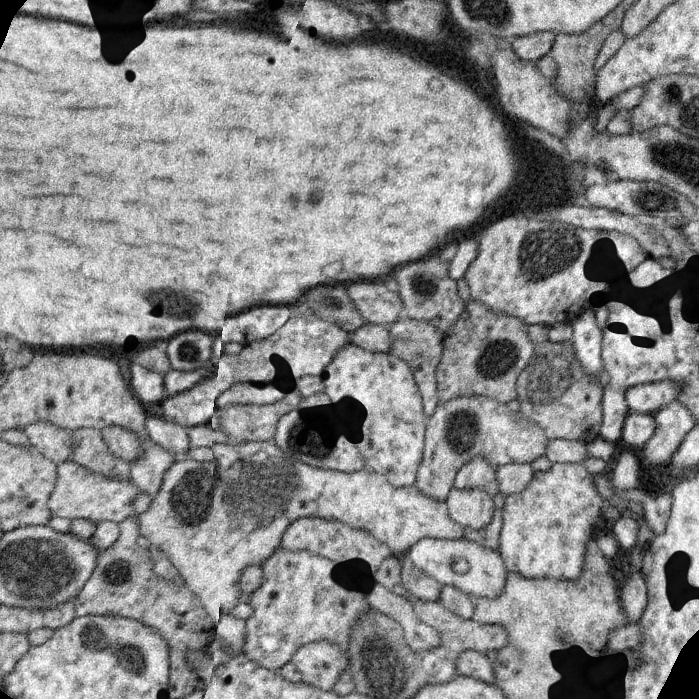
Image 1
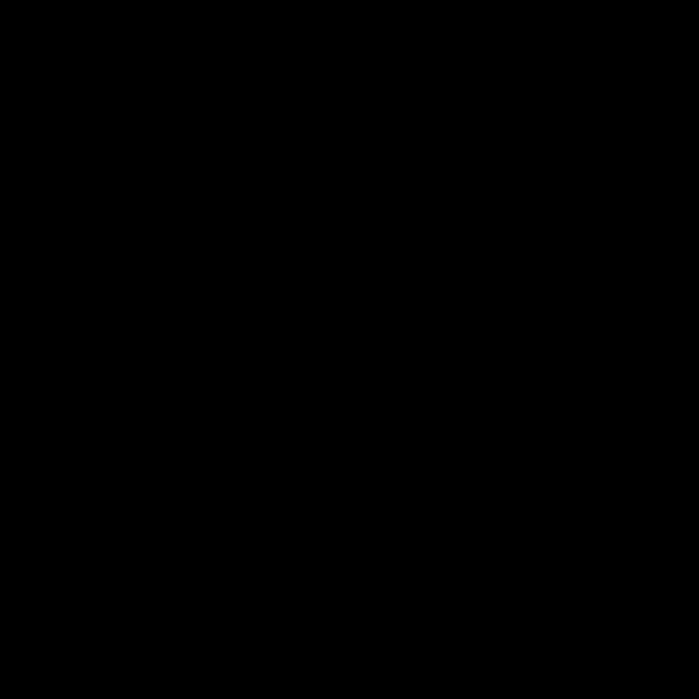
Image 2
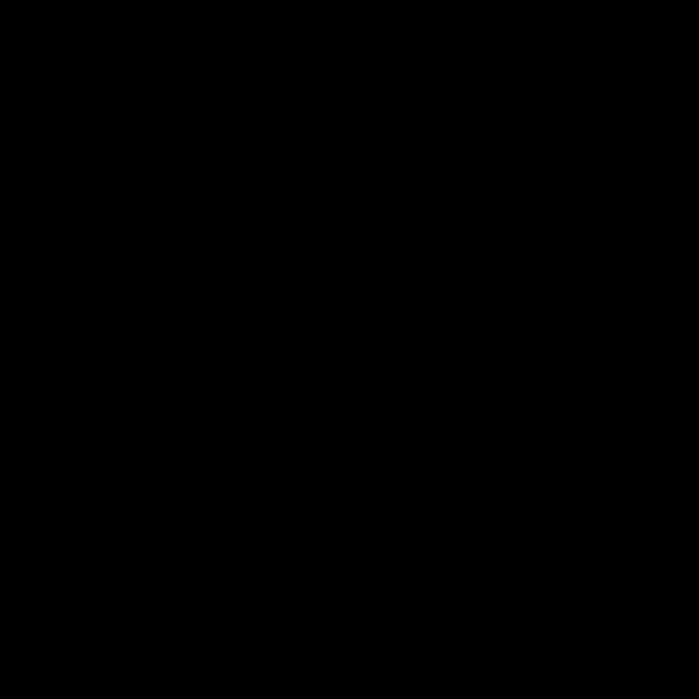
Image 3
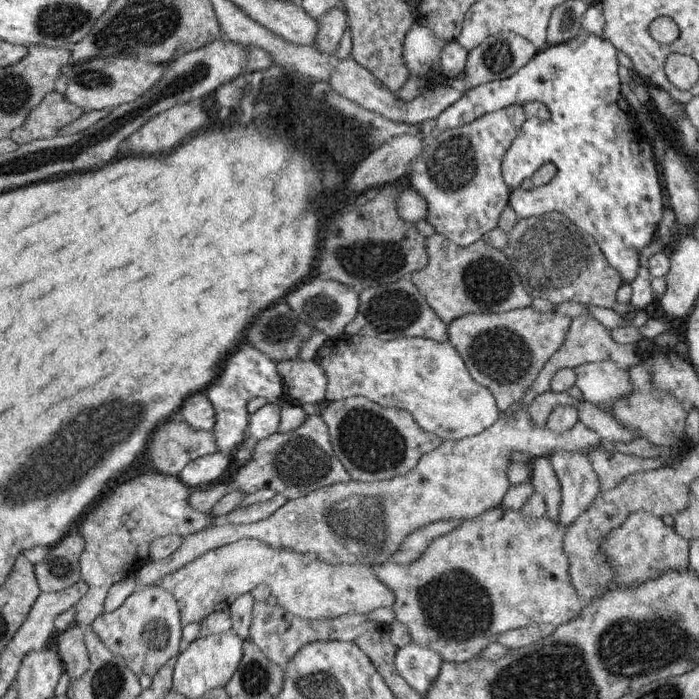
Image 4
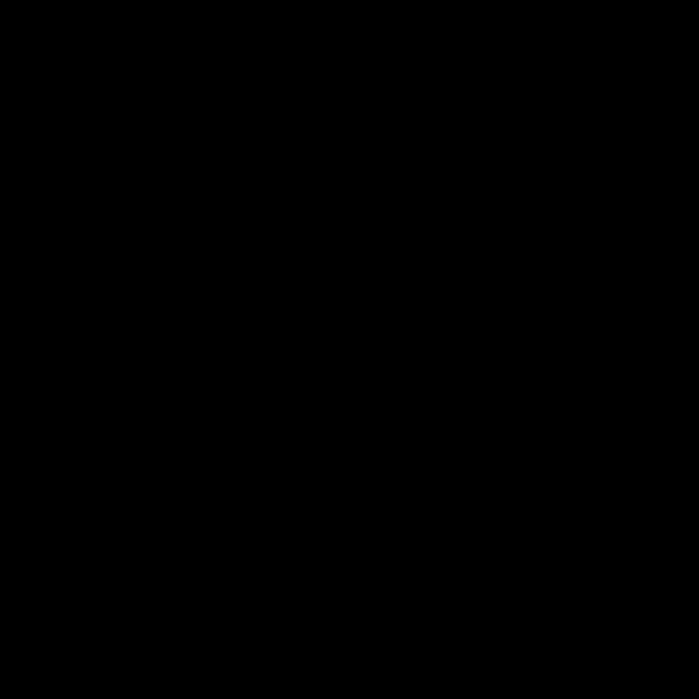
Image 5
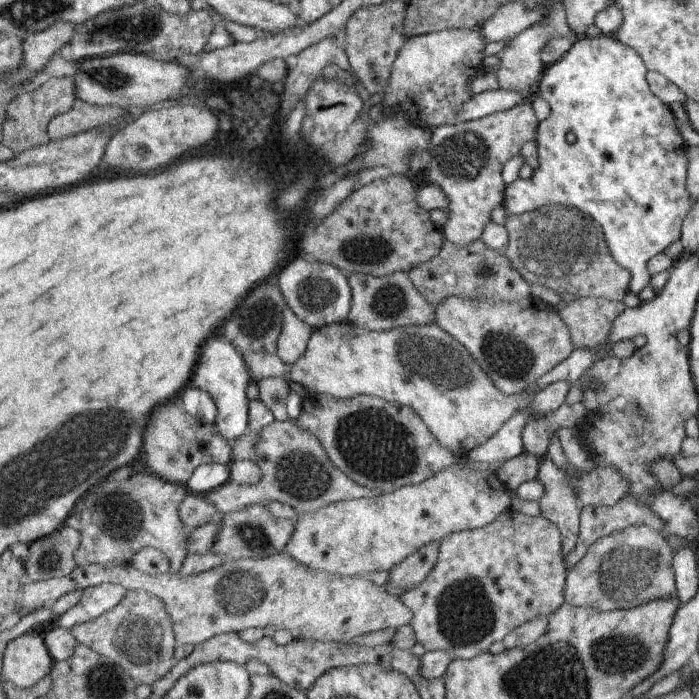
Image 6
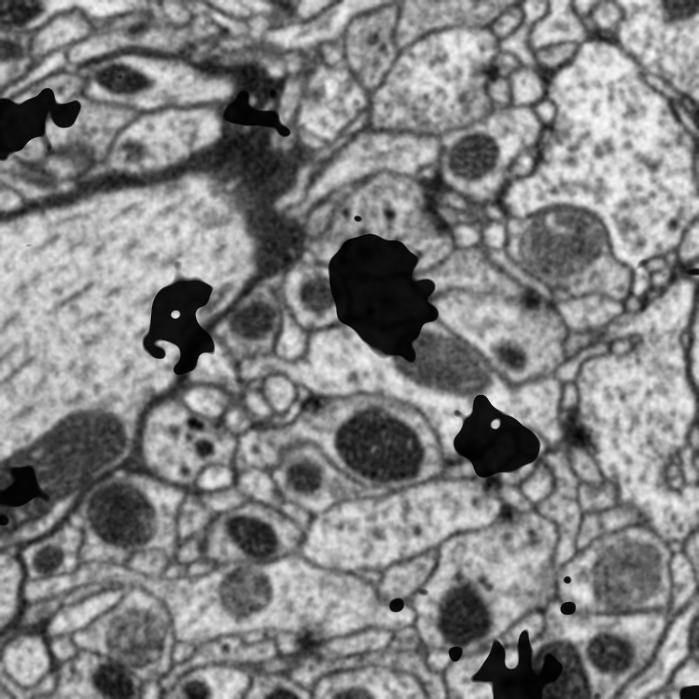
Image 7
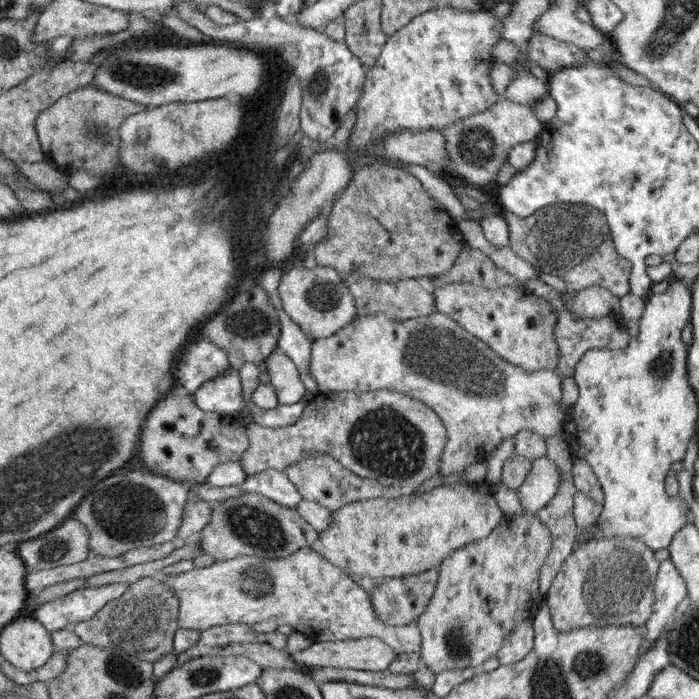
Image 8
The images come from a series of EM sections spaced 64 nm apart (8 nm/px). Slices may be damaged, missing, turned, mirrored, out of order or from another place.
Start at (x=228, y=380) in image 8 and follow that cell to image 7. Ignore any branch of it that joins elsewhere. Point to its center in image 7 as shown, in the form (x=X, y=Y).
(x=209, y=401)

